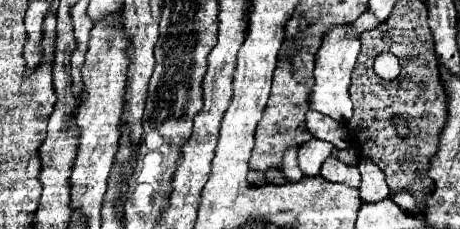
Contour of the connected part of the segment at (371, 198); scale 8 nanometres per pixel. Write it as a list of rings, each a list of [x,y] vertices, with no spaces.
[[[362,158],[358,162],[358,168],[362,174],[360,196],[364,202],[378,202],[390,196],[390,188],[384,180],[384,172],[370,158]]]

